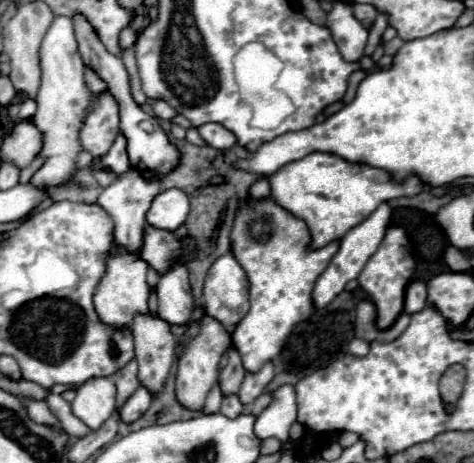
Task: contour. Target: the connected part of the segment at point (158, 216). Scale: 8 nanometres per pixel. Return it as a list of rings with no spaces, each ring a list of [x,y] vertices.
[[[165,189],[153,199],[151,209],[147,211],[147,223],[157,229],[175,231],[185,223],[187,213],[189,213],[187,195],[181,189]]]

